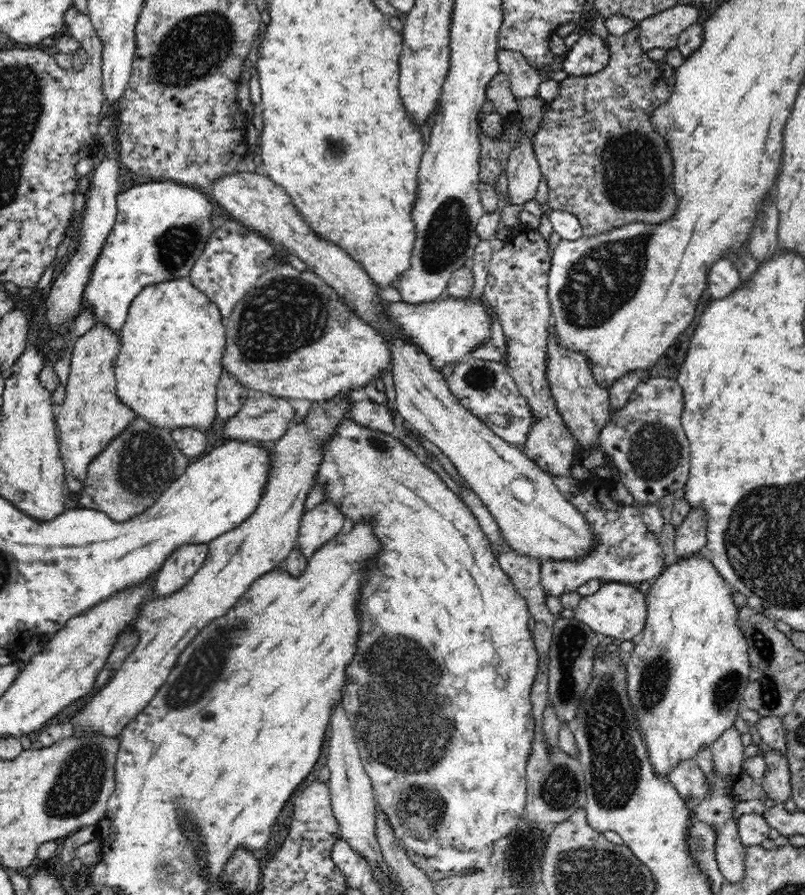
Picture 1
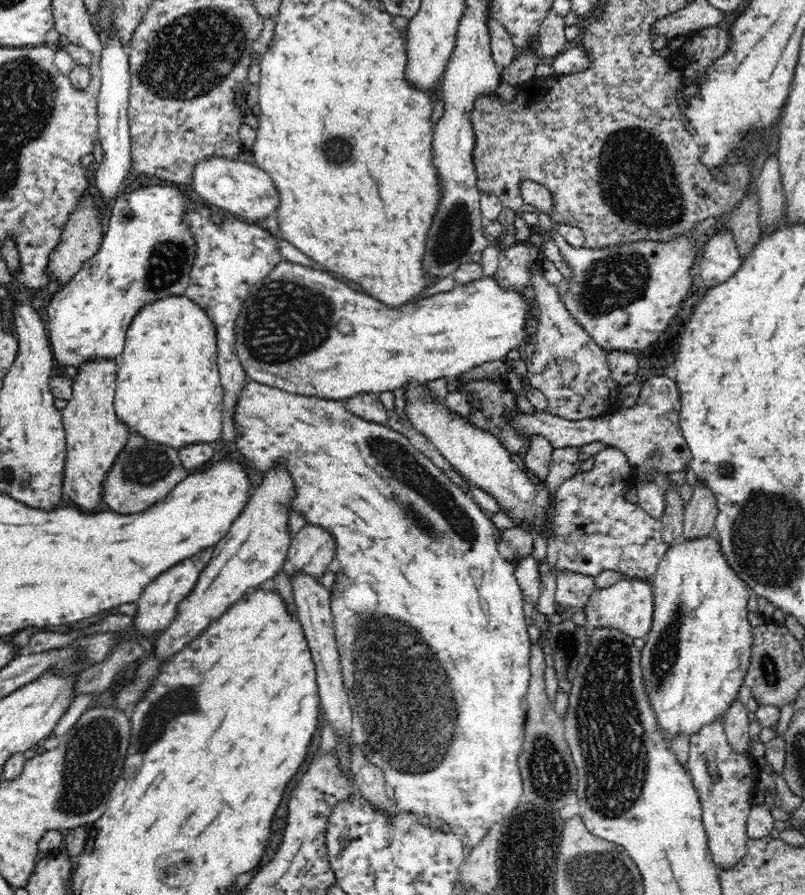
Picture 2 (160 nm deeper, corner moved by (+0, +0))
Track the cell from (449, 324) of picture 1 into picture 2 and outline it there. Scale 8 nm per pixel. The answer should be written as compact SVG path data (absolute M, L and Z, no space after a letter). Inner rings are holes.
M283 260L275 266L274 271L267 278L251 286L251 292L248 293L247 300L240 306L240 314L236 318L236 348L238 348L236 354L238 354L240 364L247 374L247 378L254 382L271 386L274 390L339 401L358 393L378 395L380 392L403 388L410 382L425 384L431 380L438 380L438 378L451 380L457 378L460 374L464 374L464 372L468 372L468 370L472 370L474 366L482 366L484 362L494 362L494 360L505 358L504 356L510 350L522 349L524 342L526 342L526 329L524 329L526 328L526 322L528 322L526 295L522 295L514 289L502 289L494 277L483 277L470 283L457 284L450 291L437 293L414 303L406 304L400 310L392 310L391 306L384 306L383 302L372 298L372 296L350 288L346 283L333 278L324 270L320 271L314 267ZM344 322L348 322L352 326L346 332L340 328L340 324L344 324Z

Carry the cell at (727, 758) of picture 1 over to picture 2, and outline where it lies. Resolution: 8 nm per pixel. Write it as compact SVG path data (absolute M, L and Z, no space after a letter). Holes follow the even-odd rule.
M734 700L723 716L724 731L728 737L730 747L737 754L745 754L749 751L750 734L748 733L748 709L740 700Z

